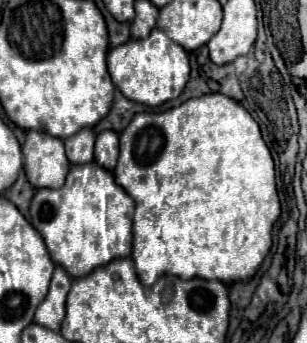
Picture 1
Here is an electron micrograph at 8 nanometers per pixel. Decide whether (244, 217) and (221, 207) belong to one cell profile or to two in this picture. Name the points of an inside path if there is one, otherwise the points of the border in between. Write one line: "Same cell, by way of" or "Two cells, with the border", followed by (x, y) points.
Same cell, by way of (237, 199)

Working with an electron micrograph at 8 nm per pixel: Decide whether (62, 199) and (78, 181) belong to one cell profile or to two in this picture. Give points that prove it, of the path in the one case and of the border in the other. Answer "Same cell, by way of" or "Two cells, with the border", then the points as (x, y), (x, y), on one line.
Same cell, by way of (74, 193)

